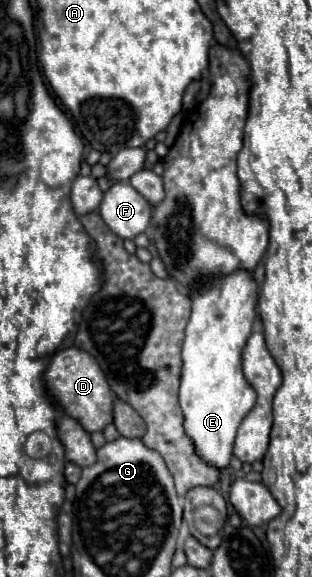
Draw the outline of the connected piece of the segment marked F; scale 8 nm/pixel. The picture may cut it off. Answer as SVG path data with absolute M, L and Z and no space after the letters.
M116 182L100 204L100 216L106 226L120 238L136 238L146 232L152 218L152 206L124 182Z

